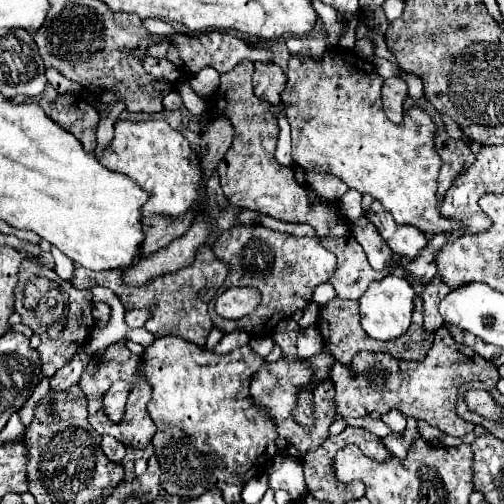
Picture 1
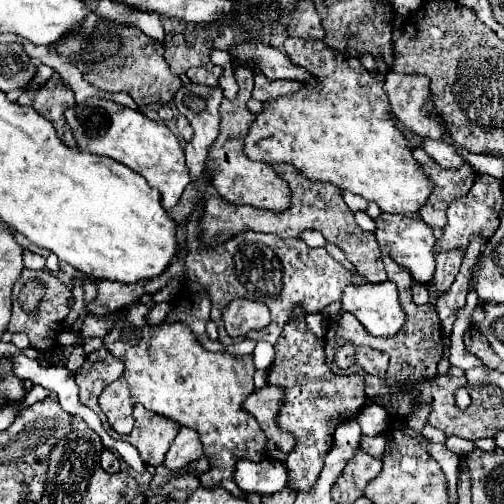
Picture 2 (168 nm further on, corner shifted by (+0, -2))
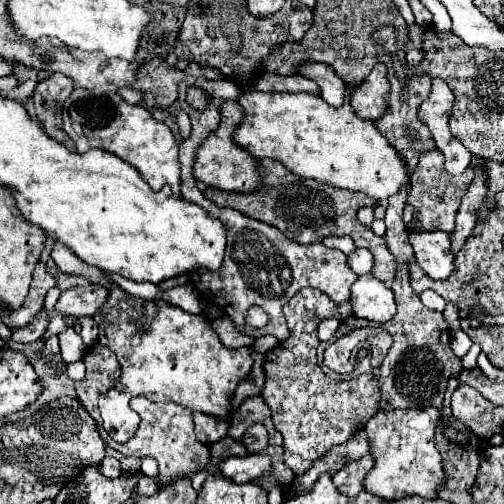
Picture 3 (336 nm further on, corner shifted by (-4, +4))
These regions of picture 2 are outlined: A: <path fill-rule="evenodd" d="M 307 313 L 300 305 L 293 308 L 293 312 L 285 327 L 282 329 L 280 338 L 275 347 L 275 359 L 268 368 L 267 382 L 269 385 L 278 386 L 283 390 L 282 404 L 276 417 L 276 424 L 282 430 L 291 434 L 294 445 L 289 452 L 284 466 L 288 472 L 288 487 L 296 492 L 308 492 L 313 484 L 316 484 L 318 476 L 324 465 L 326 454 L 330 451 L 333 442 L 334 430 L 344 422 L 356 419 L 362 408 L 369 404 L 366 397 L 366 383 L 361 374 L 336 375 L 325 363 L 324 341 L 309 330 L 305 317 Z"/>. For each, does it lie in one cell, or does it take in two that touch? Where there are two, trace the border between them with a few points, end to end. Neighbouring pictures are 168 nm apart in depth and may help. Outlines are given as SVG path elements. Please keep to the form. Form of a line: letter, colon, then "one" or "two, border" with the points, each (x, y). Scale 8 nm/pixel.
A: one

